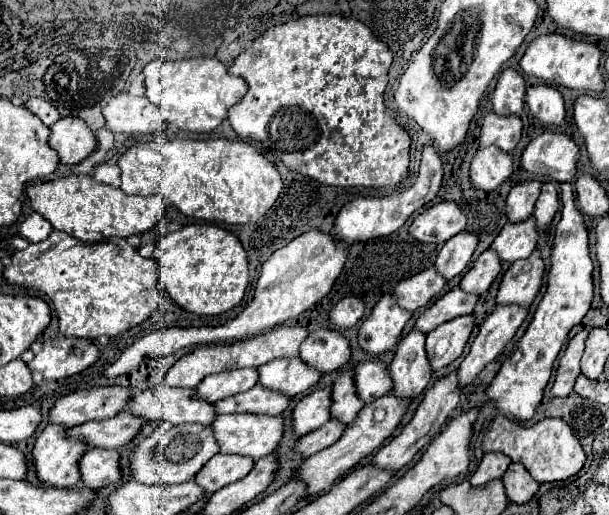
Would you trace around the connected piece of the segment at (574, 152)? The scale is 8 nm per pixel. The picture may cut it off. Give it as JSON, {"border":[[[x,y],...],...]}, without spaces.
{"border":[[[543,132],[531,140],[521,156],[521,166],[539,178],[571,182],[579,160],[579,146],[559,132]]]}

